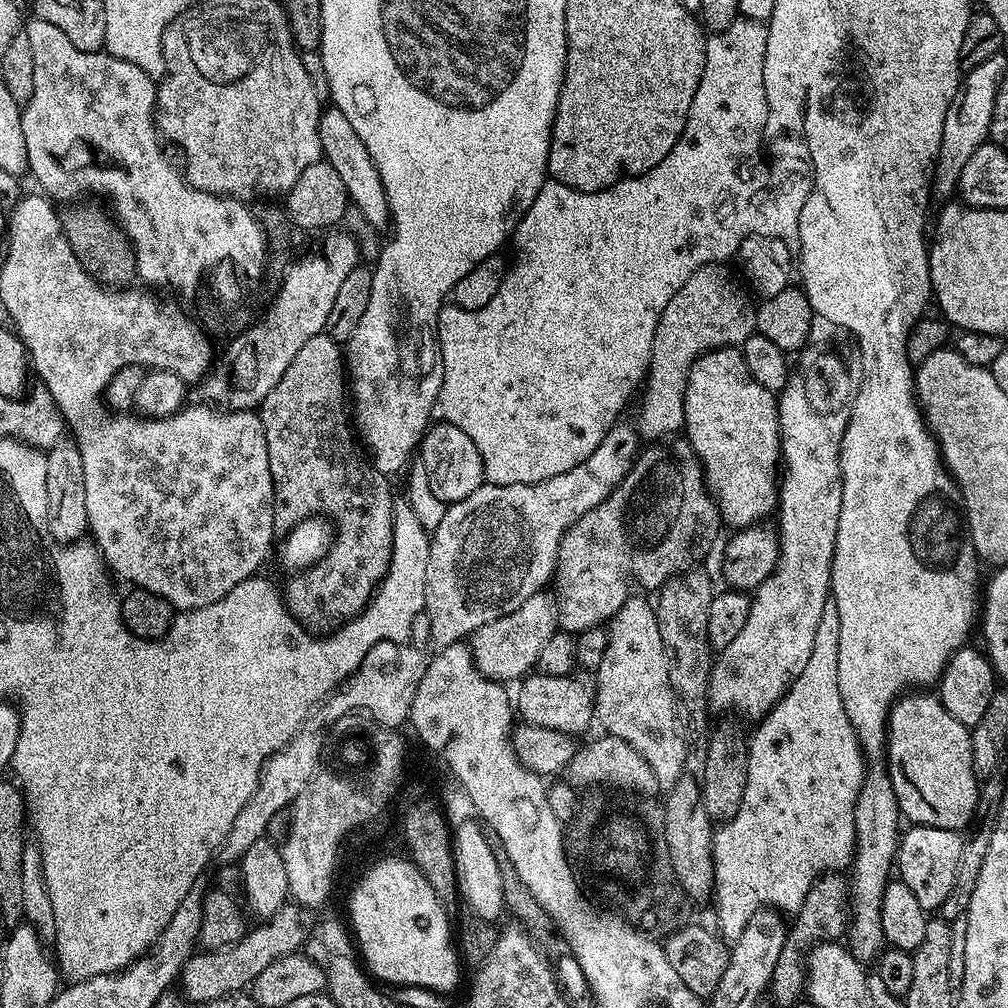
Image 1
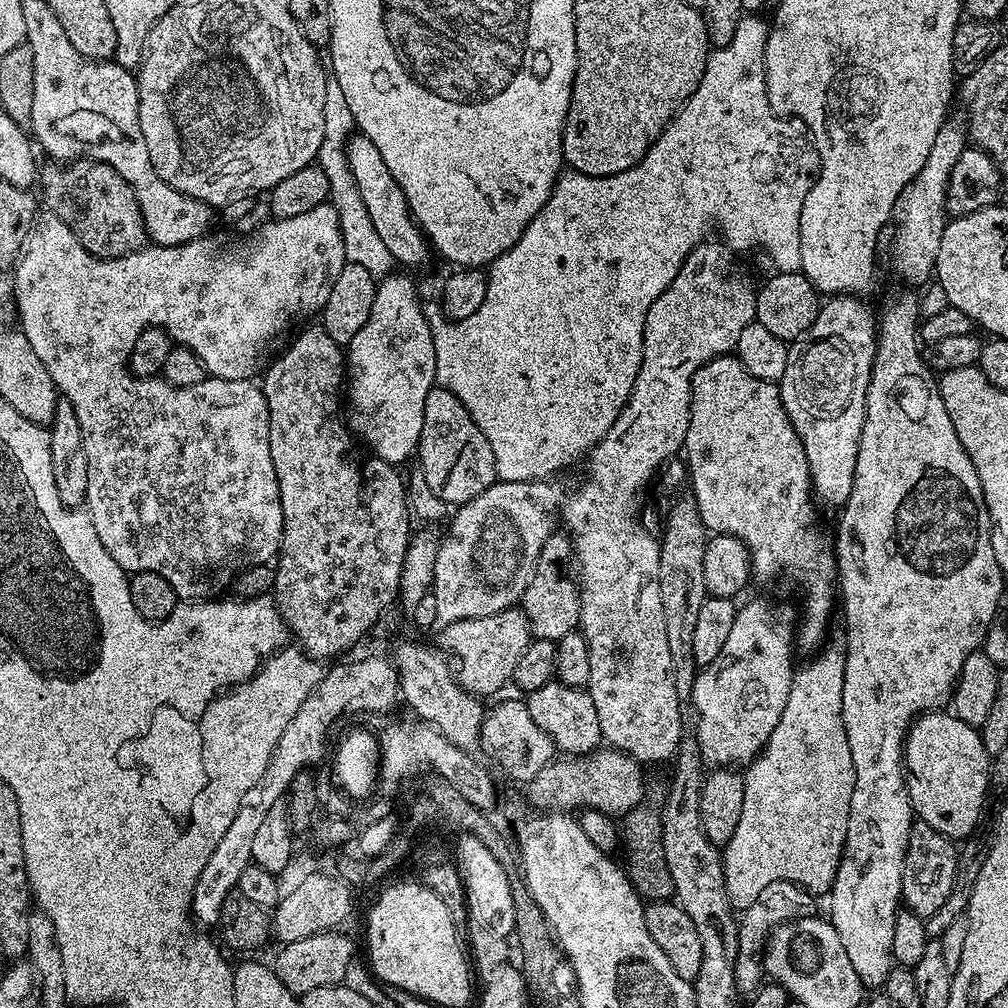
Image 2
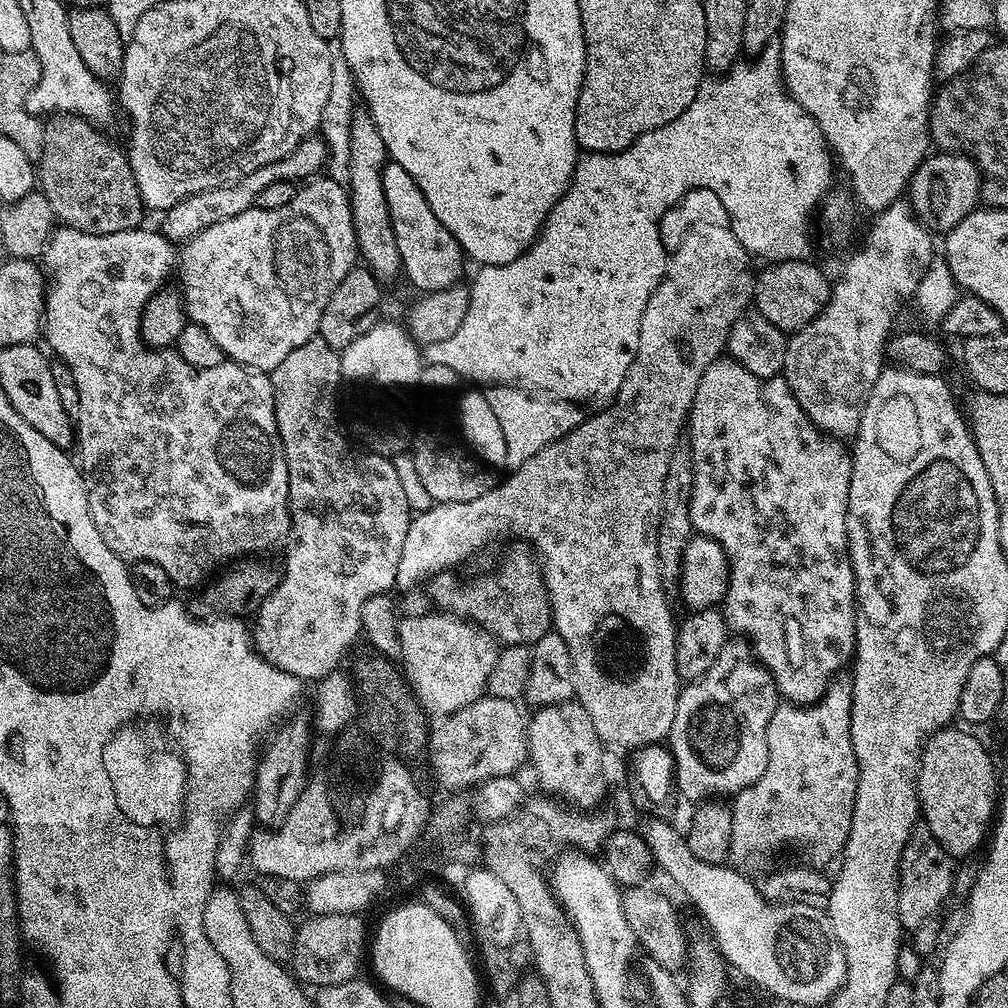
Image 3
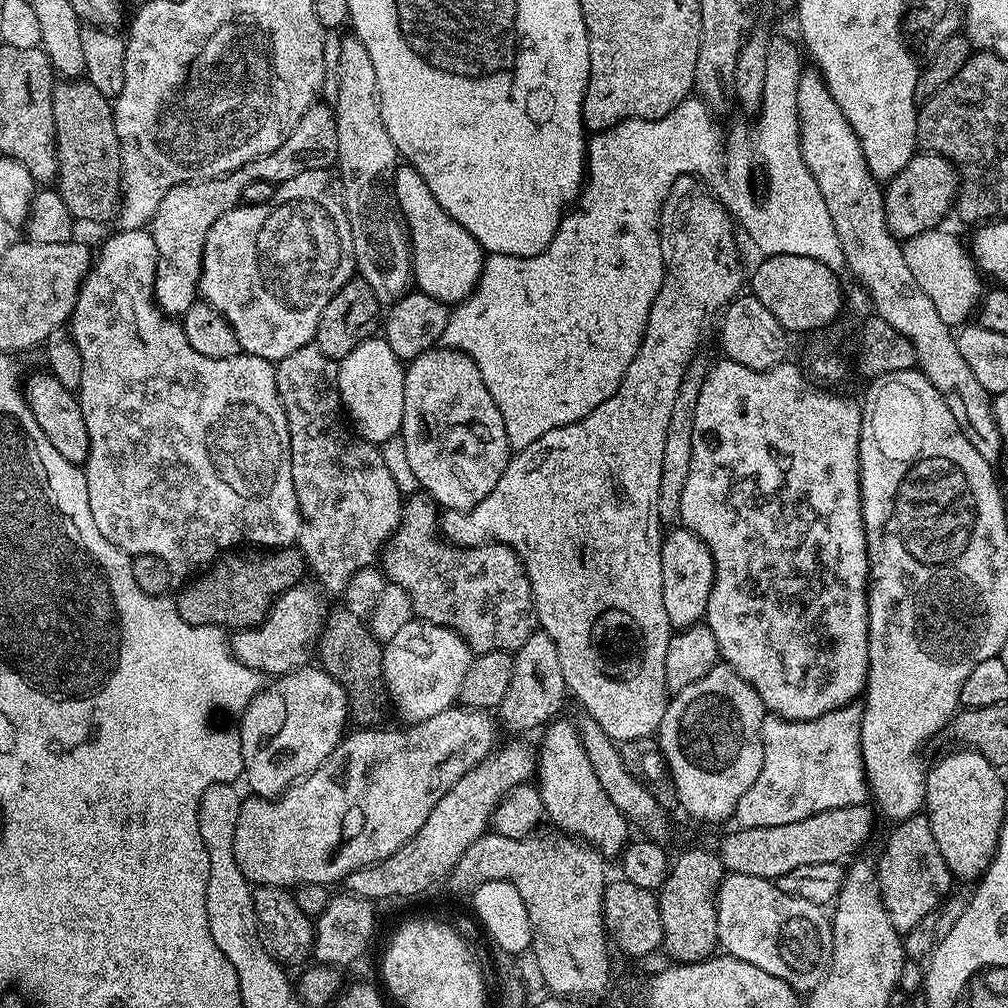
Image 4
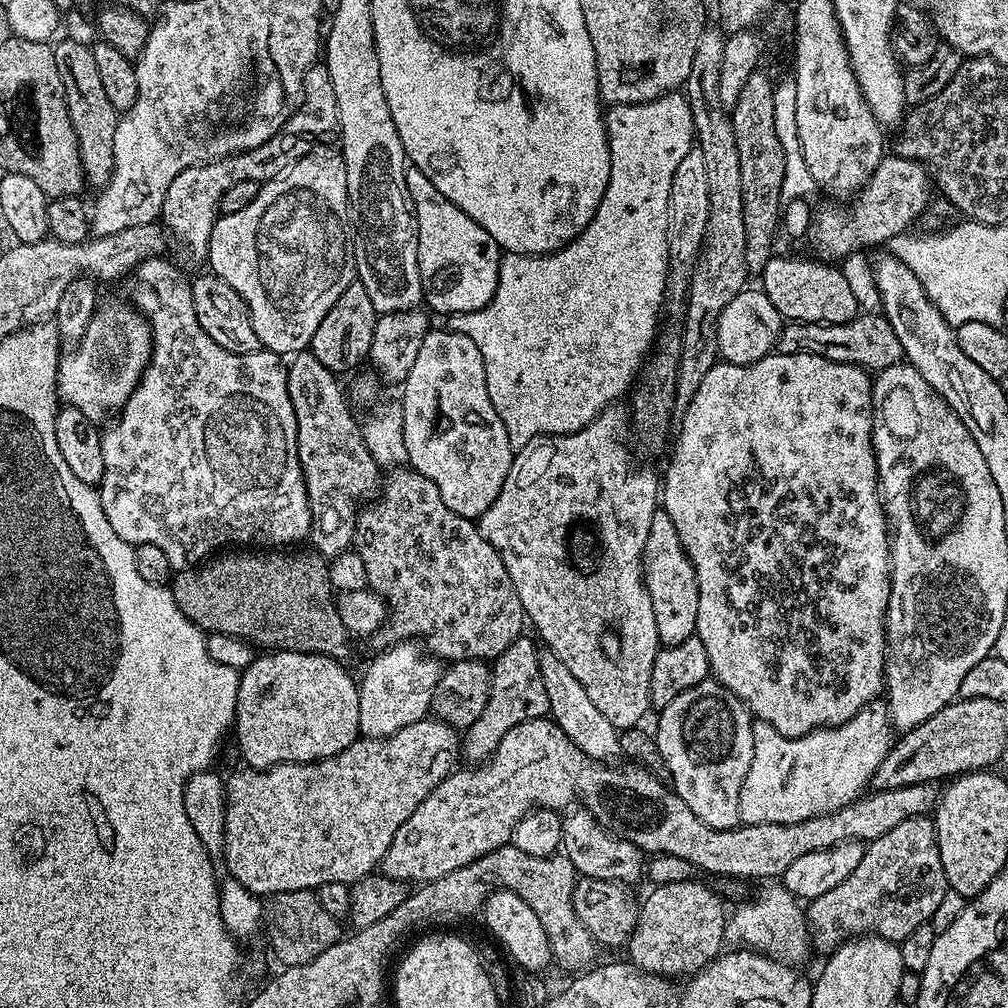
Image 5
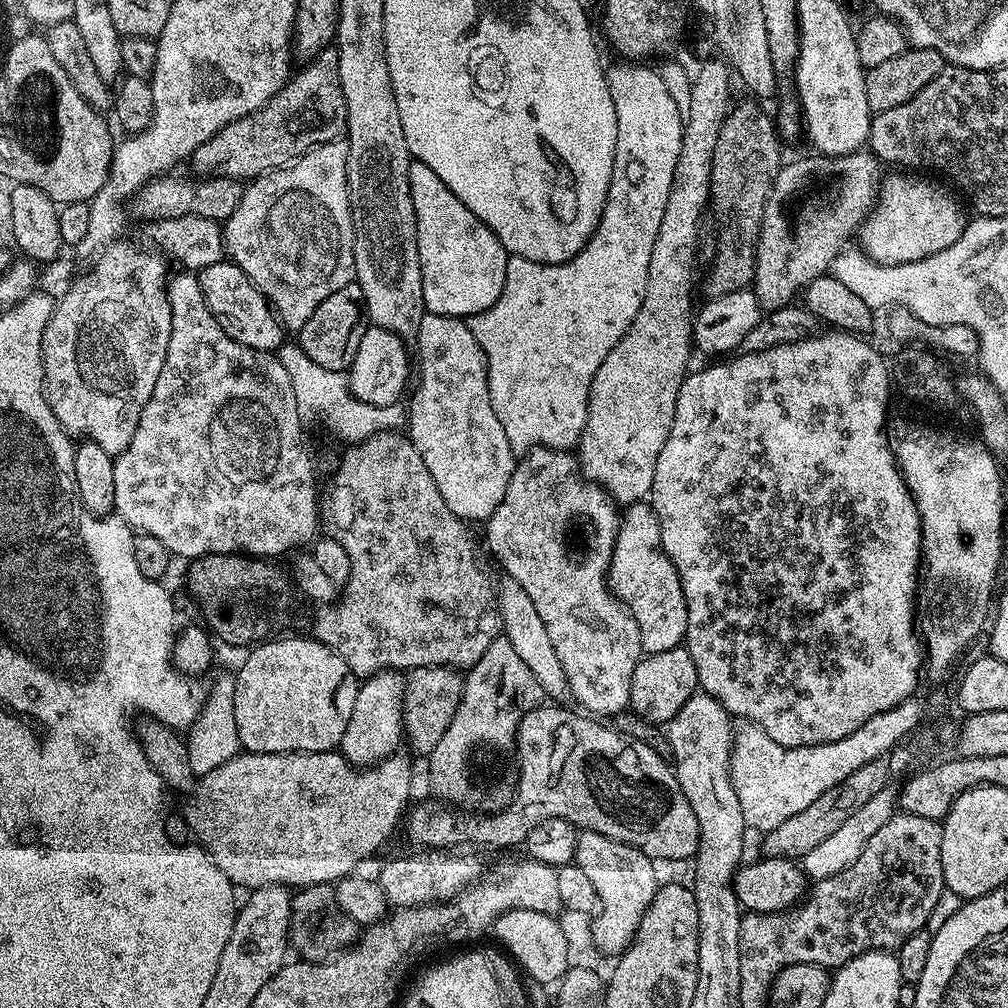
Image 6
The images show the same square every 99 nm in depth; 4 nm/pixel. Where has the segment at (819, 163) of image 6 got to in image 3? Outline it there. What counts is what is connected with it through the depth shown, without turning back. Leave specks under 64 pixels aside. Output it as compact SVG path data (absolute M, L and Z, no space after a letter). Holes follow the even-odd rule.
M941 152L929 154L924 157L924 161L916 168L912 179L908 182L906 189L906 199L912 205L912 211L916 213L916 219L921 224L927 226L933 233L947 234L951 232L962 218L966 218L971 212L977 211L980 199L980 181L982 177L980 171L976 169L975 162L969 156L962 156L959 152Z

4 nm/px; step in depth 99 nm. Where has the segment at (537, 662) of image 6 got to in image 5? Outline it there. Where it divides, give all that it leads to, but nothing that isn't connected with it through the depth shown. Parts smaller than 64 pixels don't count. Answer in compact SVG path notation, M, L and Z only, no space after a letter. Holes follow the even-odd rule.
M544 650L539 653L542 682L546 685L546 698L551 719L570 738L572 742L590 758L605 762L615 761L621 755L620 732L612 725L610 718L594 706L590 694L586 694L586 686L566 670L566 662L562 662L553 652Z

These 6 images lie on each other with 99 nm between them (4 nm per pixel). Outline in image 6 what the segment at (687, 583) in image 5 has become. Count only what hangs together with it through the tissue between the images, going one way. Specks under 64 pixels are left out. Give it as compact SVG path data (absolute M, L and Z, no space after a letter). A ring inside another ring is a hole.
M651 503L630 504L623 511L608 567L608 587L638 622L640 646L647 655L662 654L662 650L674 650L684 644L686 602L682 582L674 562L662 550L662 530Z

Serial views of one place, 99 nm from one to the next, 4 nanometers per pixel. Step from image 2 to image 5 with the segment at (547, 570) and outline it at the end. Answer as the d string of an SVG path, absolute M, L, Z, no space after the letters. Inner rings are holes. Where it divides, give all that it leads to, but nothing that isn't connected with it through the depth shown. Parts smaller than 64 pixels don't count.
M410 466L389 471L383 477L379 495L361 507L356 518L354 551L366 565L368 588L388 605L387 621L378 633L385 645L417 640L431 655L444 662L491 662L525 631L524 607L498 550L486 542L473 521L454 514L454 510L442 502L442 494L438 494L438 486L434 486L430 478L418 474Z

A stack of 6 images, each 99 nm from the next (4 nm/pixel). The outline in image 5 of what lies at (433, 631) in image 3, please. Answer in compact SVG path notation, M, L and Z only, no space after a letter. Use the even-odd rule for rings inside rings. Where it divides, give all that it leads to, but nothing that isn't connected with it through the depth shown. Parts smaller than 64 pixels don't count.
M397 642L383 650L385 652L378 653L369 662L364 677L358 680L360 736L370 740L393 736L402 730L402 726L410 726L410 722L425 719L442 675L441 661L425 651L419 643Z

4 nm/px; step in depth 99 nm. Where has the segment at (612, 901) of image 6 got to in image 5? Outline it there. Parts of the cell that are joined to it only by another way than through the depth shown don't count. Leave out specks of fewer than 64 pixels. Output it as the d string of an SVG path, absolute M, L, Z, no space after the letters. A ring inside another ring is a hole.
M583 806L569 811L563 817L563 822L562 852L581 877L589 880L614 880L625 886L632 886L639 876L645 875L645 853L638 846L634 846L634 842L623 840L621 836L615 836L601 826L594 814L590 814Z

